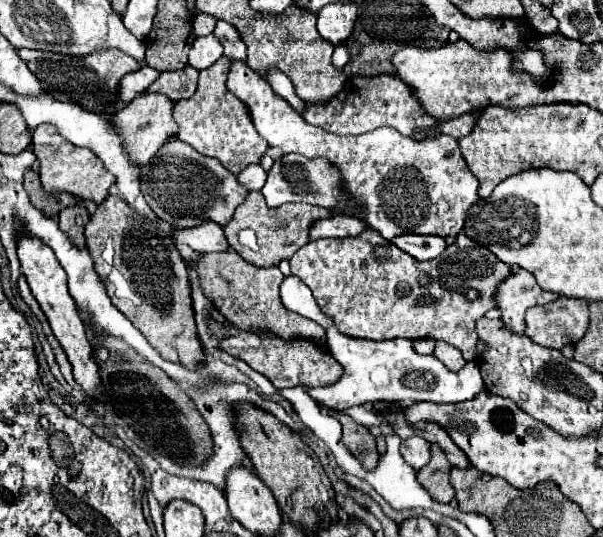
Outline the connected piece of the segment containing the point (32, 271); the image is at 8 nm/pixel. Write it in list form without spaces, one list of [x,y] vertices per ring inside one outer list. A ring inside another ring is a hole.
[[[18,231],[18,239],[16,239],[16,247],[18,247],[18,259],[20,259],[20,269],[28,279],[30,291],[36,297],[36,301],[40,303],[56,339],[60,341],[60,345],[64,347],[72,369],[74,369],[74,379],[78,381],[78,385],[94,399],[100,399],[100,391],[96,385],[100,385],[100,375],[98,375],[98,365],[92,357],[92,345],[86,337],[86,327],[84,321],[80,319],[78,307],[72,299],[72,295],[68,293],[68,285],[66,285],[66,275],[64,269],[60,267],[58,259],[54,257],[54,251],[42,243],[40,239],[36,239],[34,235],[30,235],[28,231]]]

